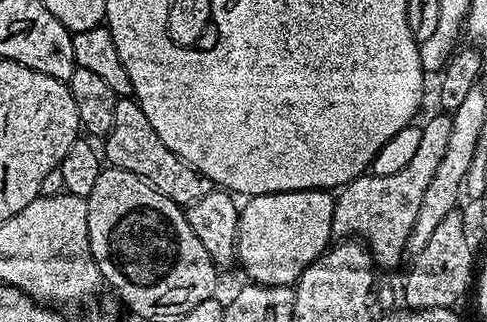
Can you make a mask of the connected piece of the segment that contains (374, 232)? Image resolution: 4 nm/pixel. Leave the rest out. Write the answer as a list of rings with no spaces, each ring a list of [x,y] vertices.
[[[446,113],[437,114],[432,116],[427,123],[421,124],[420,145],[416,148],[412,161],[408,161],[408,165],[404,165],[400,173],[388,173],[387,175],[367,173],[356,177],[337,192],[332,213],[332,236],[338,241],[345,240],[347,237],[357,237],[369,249],[375,268],[394,267],[401,261],[402,255],[407,254],[409,233],[412,232],[412,227],[416,222],[420,205],[423,204],[424,193],[427,192],[428,185],[431,184],[432,177],[435,176],[436,169],[440,166],[441,158],[444,157],[445,147],[448,145],[451,116]]]

